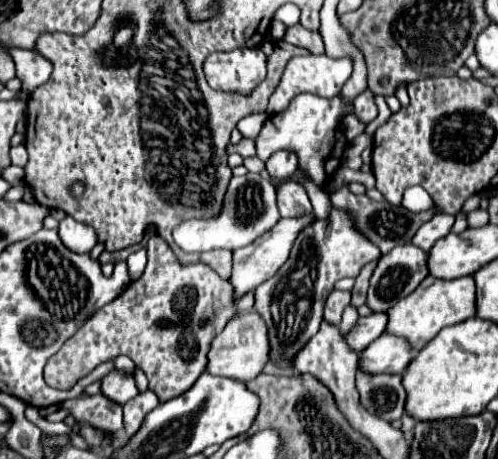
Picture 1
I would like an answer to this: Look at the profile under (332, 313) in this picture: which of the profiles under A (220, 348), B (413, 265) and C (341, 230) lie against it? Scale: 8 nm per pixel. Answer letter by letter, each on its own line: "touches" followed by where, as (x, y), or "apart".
A: apart
B: apart
C: touches (324, 303)

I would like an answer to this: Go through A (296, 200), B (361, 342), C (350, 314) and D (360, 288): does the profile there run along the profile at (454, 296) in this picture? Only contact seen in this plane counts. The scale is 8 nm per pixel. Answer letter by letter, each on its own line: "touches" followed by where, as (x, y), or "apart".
A: apart
B: touches (386, 322)
C: apart
D: apart

